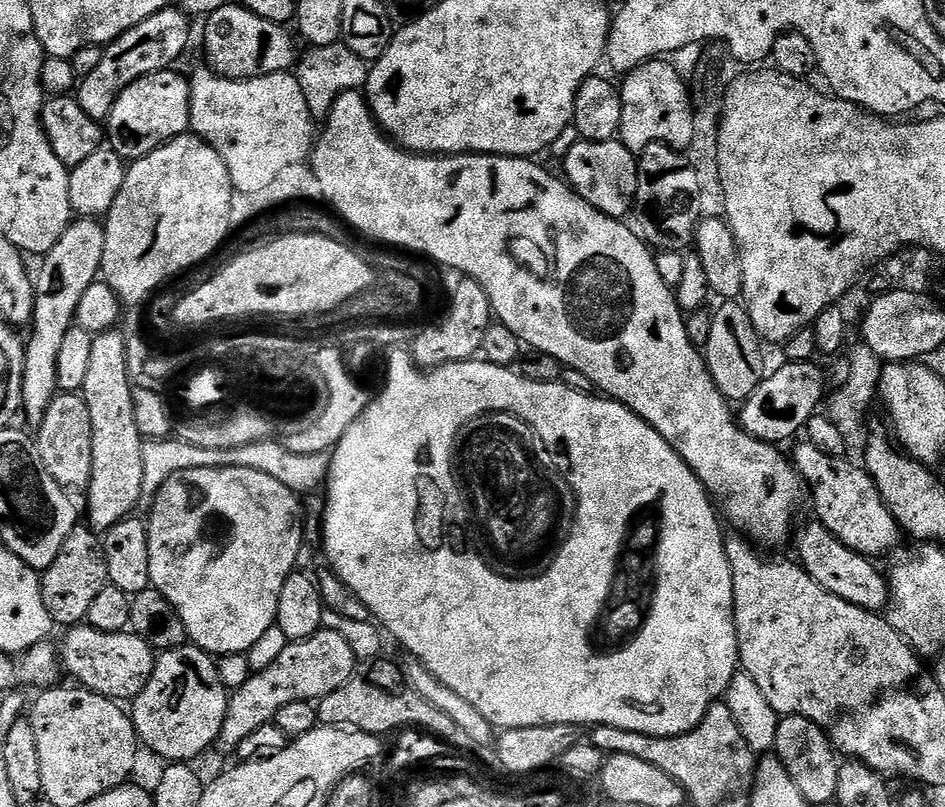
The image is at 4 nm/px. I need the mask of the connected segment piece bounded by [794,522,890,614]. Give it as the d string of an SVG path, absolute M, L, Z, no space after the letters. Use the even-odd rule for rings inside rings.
M811 523L804 524L801 528L799 525L794 532L797 556L795 559L800 567L805 568L812 575L814 582L818 582L818 586L822 586L822 590L830 590L830 594L867 612L883 613L890 600L885 573L883 571L880 573L872 565L875 563L869 557L846 547L838 537L830 534L830 530L826 530L824 524Z

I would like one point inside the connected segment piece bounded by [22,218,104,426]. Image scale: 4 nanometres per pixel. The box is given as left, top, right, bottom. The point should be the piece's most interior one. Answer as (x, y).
(70, 267)

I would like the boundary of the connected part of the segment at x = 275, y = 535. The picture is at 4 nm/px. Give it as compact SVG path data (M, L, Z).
M203 468L202 470L182 470L157 490L152 504L152 517L147 517L148 549L150 550L151 587L157 588L176 608L187 630L189 641L195 647L203 649L212 656L247 653L251 647L262 638L266 630L277 623L279 595L286 584L289 575L297 567L296 559L300 556L300 547L305 547L304 536L304 506L297 493L282 486L275 478L270 478L259 470L245 468Z

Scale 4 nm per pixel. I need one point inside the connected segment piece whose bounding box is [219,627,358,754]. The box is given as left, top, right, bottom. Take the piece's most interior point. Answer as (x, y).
(310, 669)

